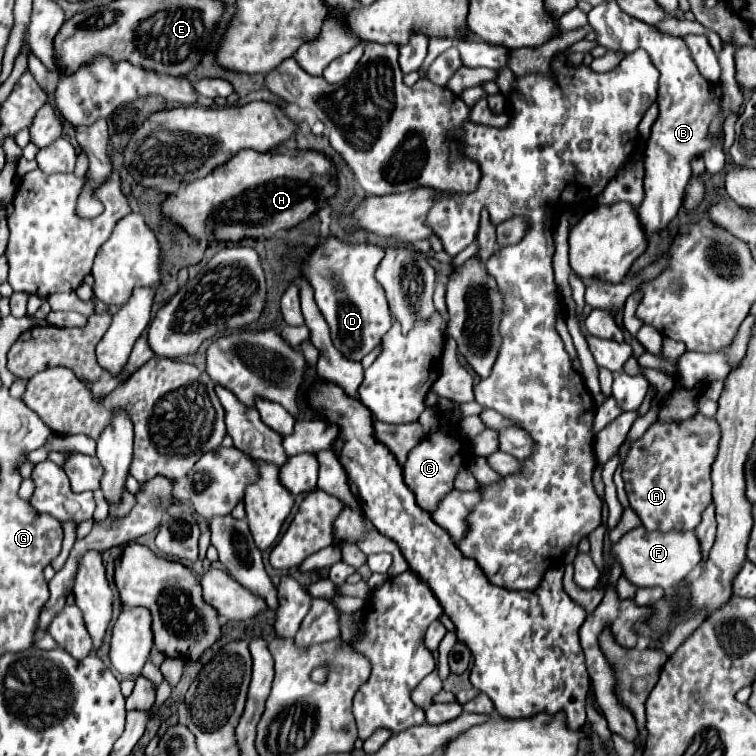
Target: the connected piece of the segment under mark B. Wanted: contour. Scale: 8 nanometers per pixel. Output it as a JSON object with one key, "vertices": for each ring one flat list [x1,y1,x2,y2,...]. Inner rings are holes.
{"vertices":[[608,1,608,3,592,7,592,11,588,13,588,25,596,33,596,45,602,45,602,47,606,47,608,51,614,51,614,53,632,53,634,49,644,49,650,55,654,67,660,71,658,99,656,99,660,113,658,113,656,123,652,125,652,133,650,133,650,139,648,139,646,151,644,151,644,171,646,171,646,177,644,177,644,201,638,207,638,215,642,217,642,223,646,225,646,231,650,235,654,231,664,229,676,217,676,213,678,213,678,209,682,205,684,189,686,189,686,185,688,185,688,181,692,177,692,167,690,167,692,159,696,155,702,155,708,149,714,149,714,147,722,149,724,147,724,133,718,133,716,137,710,135,710,123,714,121,714,117,720,115,720,99,714,97,712,85,700,75,700,71,694,65,694,59,690,55,690,49,688,49,688,45,684,43,682,37,662,33,654,25,646,25,646,23,626,15,618,7,616,1]]}

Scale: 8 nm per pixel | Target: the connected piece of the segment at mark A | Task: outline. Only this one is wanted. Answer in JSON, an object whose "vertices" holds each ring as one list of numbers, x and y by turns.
{"vertices":[[698,413,698,417,684,423,650,425,638,439,624,463,624,483,630,507,650,531,696,529,702,511,712,501,710,467,718,449,718,423]]}

